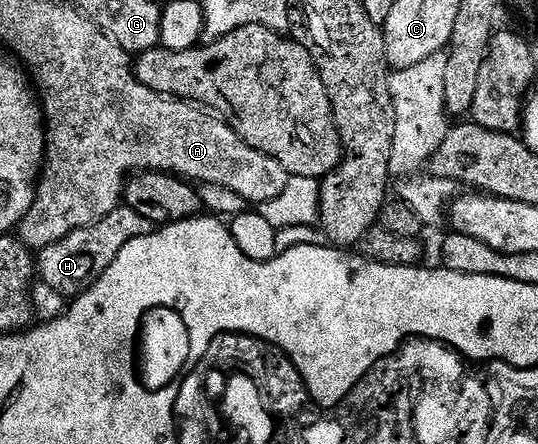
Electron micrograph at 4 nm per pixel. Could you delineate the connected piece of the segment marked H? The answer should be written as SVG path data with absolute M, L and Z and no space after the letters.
M121 207L110 211L102 219L98 219L93 225L87 225L81 229L70 231L66 239L58 239L58 243L50 243L50 247L39 250L38 253L38 277L45 281L54 291L58 291L65 299L75 299L85 293L104 272L118 259L118 251L126 247L139 237L145 237L156 232L157 225L138 211Z

